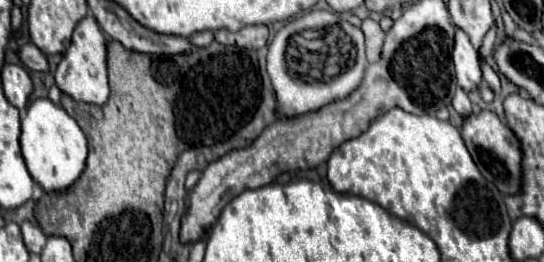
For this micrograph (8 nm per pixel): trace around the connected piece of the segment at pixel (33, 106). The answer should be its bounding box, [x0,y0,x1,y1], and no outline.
[20,98,88,192]

